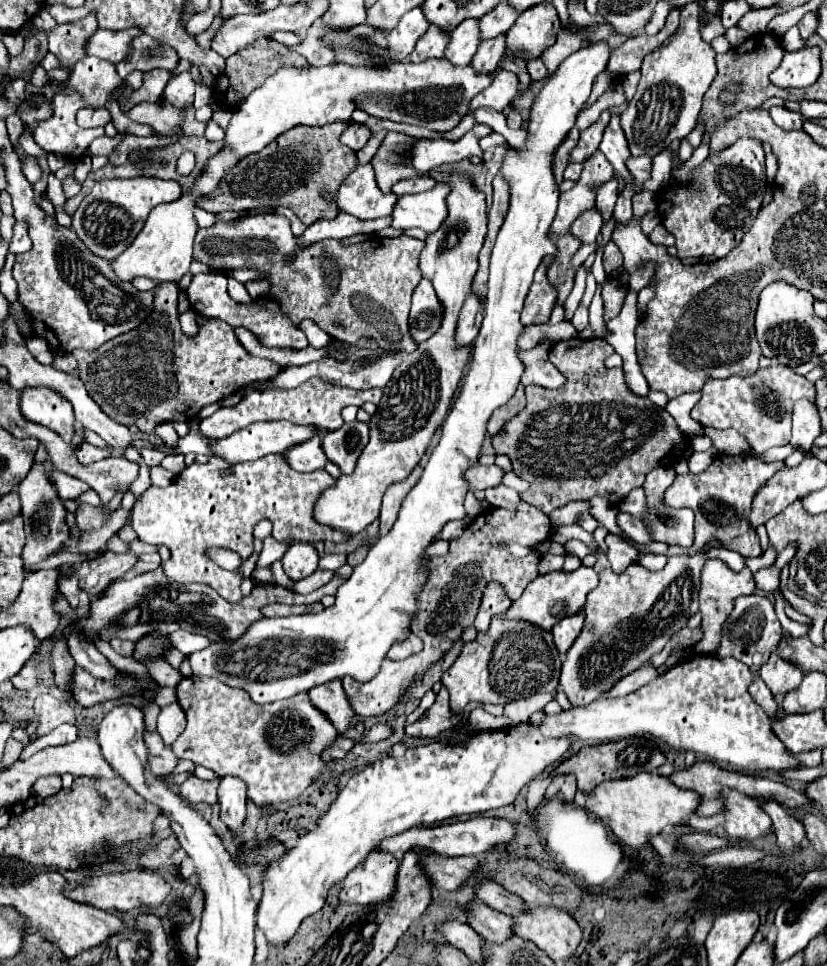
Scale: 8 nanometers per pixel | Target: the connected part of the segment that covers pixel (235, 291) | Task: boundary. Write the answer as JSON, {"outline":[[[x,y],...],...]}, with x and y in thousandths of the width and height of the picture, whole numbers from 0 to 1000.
{"outline":[[[277,288],[277,306],[284,311],[284,313],[304,313],[304,306],[301,302],[296,300],[296,296],[291,292],[287,292],[284,288]]]}

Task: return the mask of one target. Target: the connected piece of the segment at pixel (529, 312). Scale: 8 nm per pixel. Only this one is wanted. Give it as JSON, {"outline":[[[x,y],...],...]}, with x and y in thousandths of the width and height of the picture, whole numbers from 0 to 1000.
{"outline":[[[666,265],[657,267],[657,271],[652,273],[652,277],[647,282],[644,294],[637,302],[635,317],[632,317],[632,323],[630,323],[630,333],[635,337],[664,333],[666,321],[671,317],[671,298],[661,290],[661,275],[666,273],[666,269],[669,269]]]}

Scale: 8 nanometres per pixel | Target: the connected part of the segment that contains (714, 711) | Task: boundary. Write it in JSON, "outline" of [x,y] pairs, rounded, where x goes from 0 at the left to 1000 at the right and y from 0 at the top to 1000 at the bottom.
{"outline":[[[840,677],[765,718],[741,725],[724,723],[710,731],[661,739],[652,758],[661,764],[693,762],[722,768],[785,760],[809,770],[814,776],[838,776],[845,785],[867,791],[884,791],[901,799],[947,799],[966,795],[966,787],[935,760],[932,745],[925,735],[906,720],[903,712],[911,702],[913,700],[906,692],[889,681],[869,683],[857,677]]]}

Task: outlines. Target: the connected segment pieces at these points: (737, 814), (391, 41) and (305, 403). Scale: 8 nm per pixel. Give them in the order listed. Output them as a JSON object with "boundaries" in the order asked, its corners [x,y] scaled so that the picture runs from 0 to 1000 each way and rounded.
{"boundaries":[[[[879,818],[872,822],[877,834],[877,861],[889,870],[911,870],[935,861],[932,847],[920,839],[918,828],[906,826],[891,818]]],[[[499,8],[497,12],[487,14],[478,31],[468,35],[468,52],[470,52],[468,60],[478,64],[490,64],[516,29],[519,23],[514,21],[509,8]]],[[[376,391],[371,395],[366,395],[366,402],[352,402],[352,404],[318,404],[318,406],[308,406],[304,404],[301,408],[296,408],[296,412],[282,420],[282,422],[265,422],[258,431],[243,435],[243,449],[250,453],[272,453],[277,449],[282,449],[284,445],[296,443],[299,439],[313,437],[313,435],[349,435],[364,441],[381,441],[383,445],[398,447],[398,445],[407,445],[415,441],[415,433],[412,433],[412,424],[417,420],[439,420],[441,416],[451,416],[456,418],[461,414],[461,404],[451,402],[451,404],[427,404],[427,402],[417,402],[417,400],[407,400],[407,398],[398,398],[383,391]]]]}

